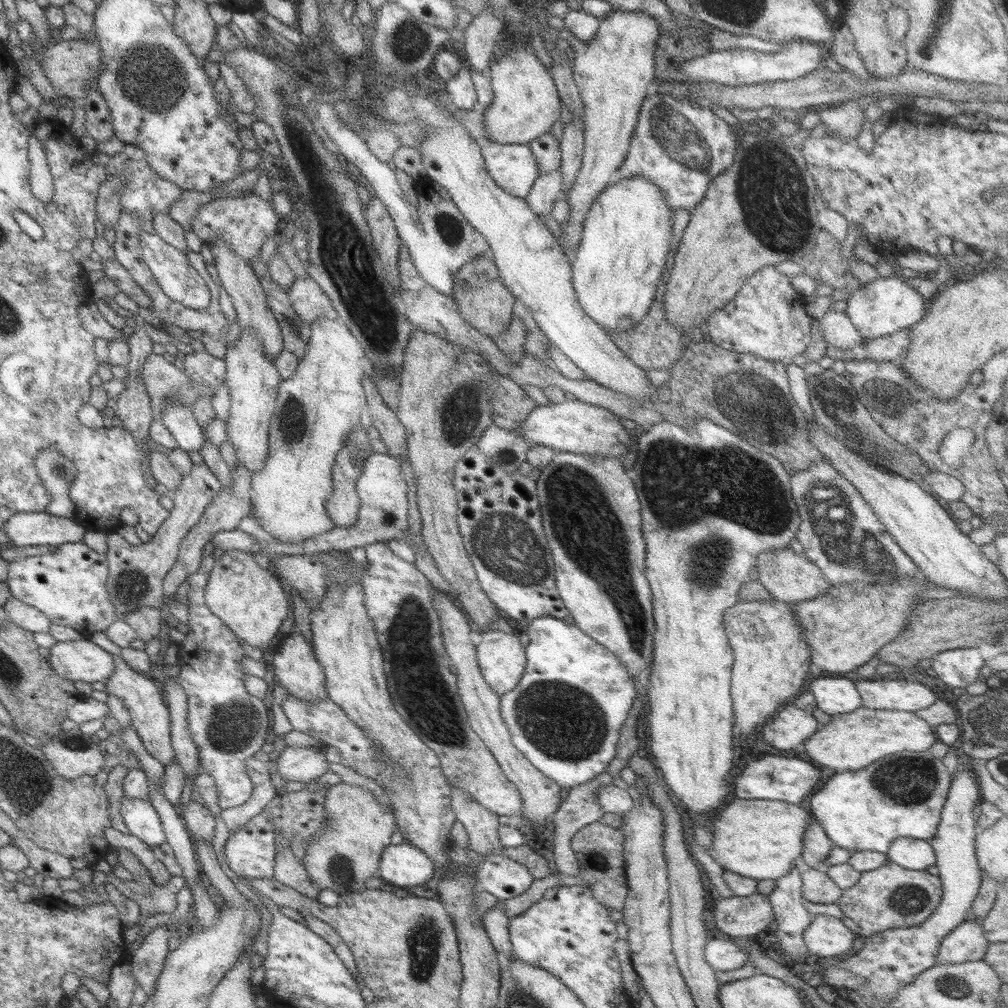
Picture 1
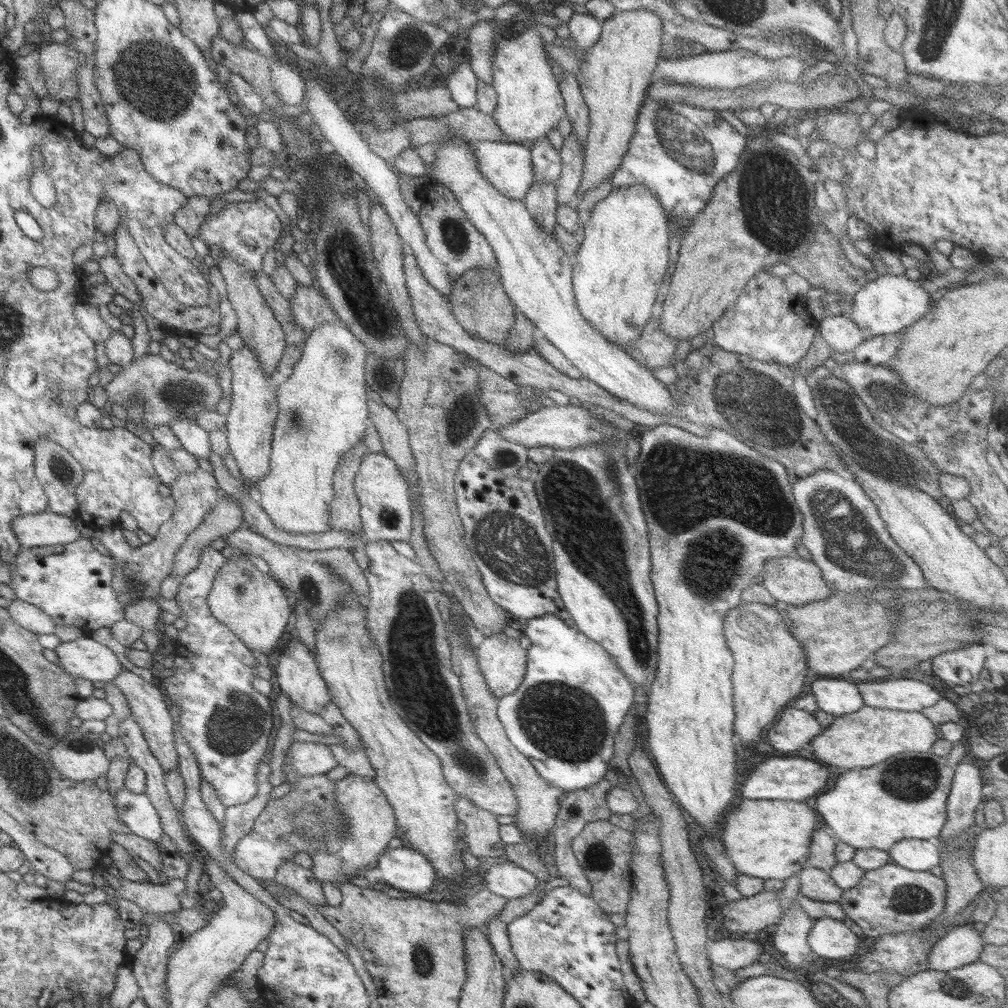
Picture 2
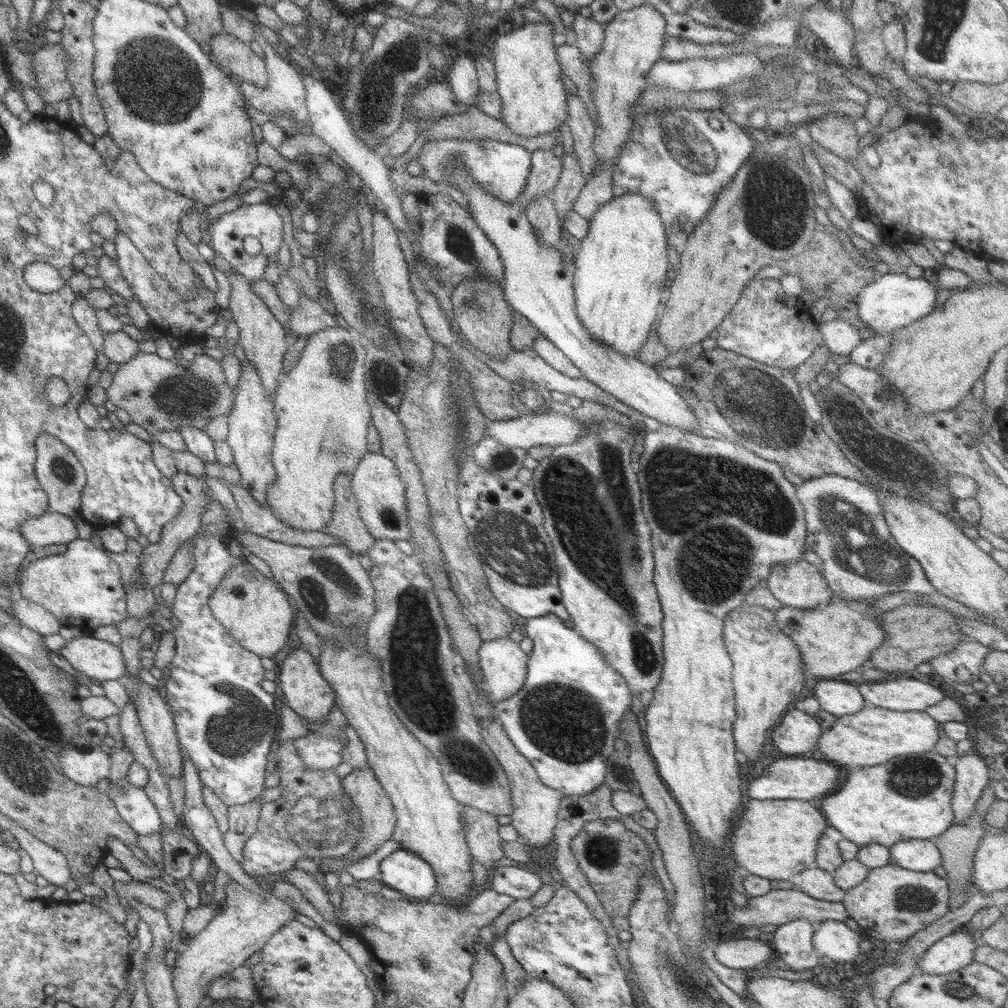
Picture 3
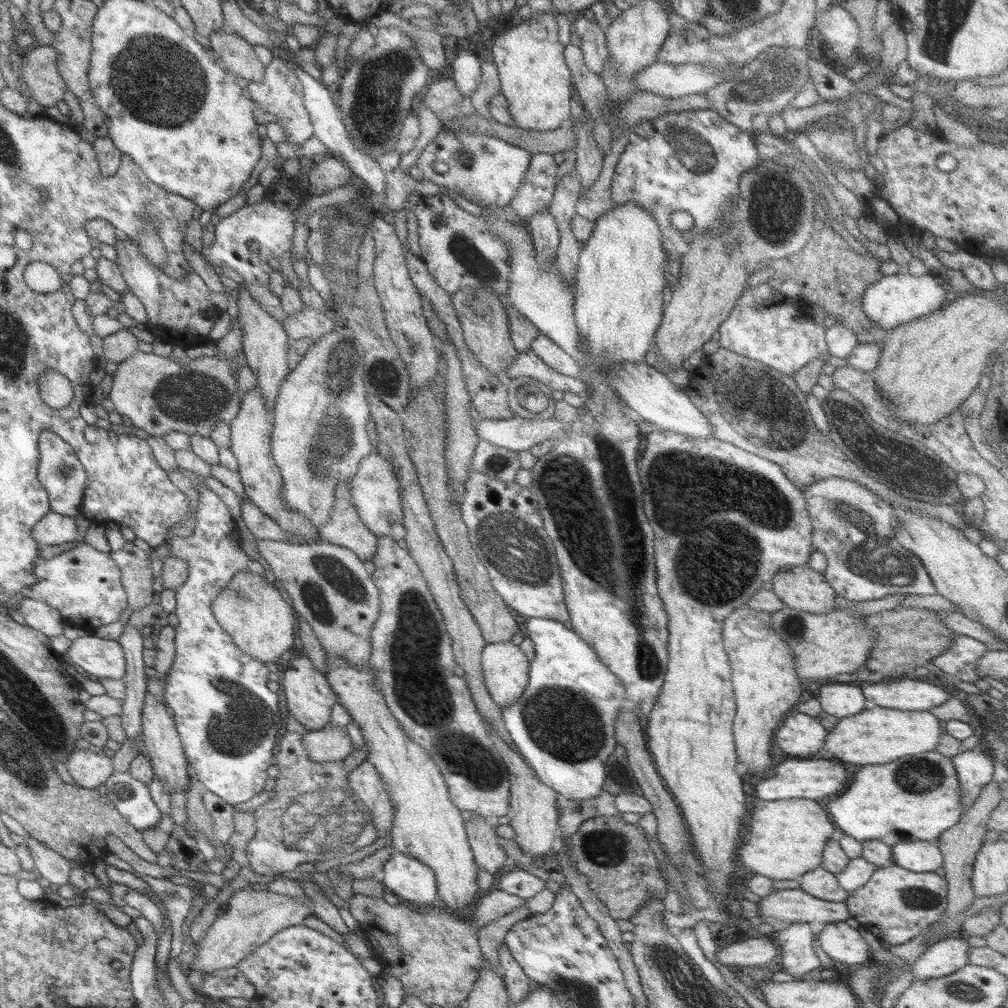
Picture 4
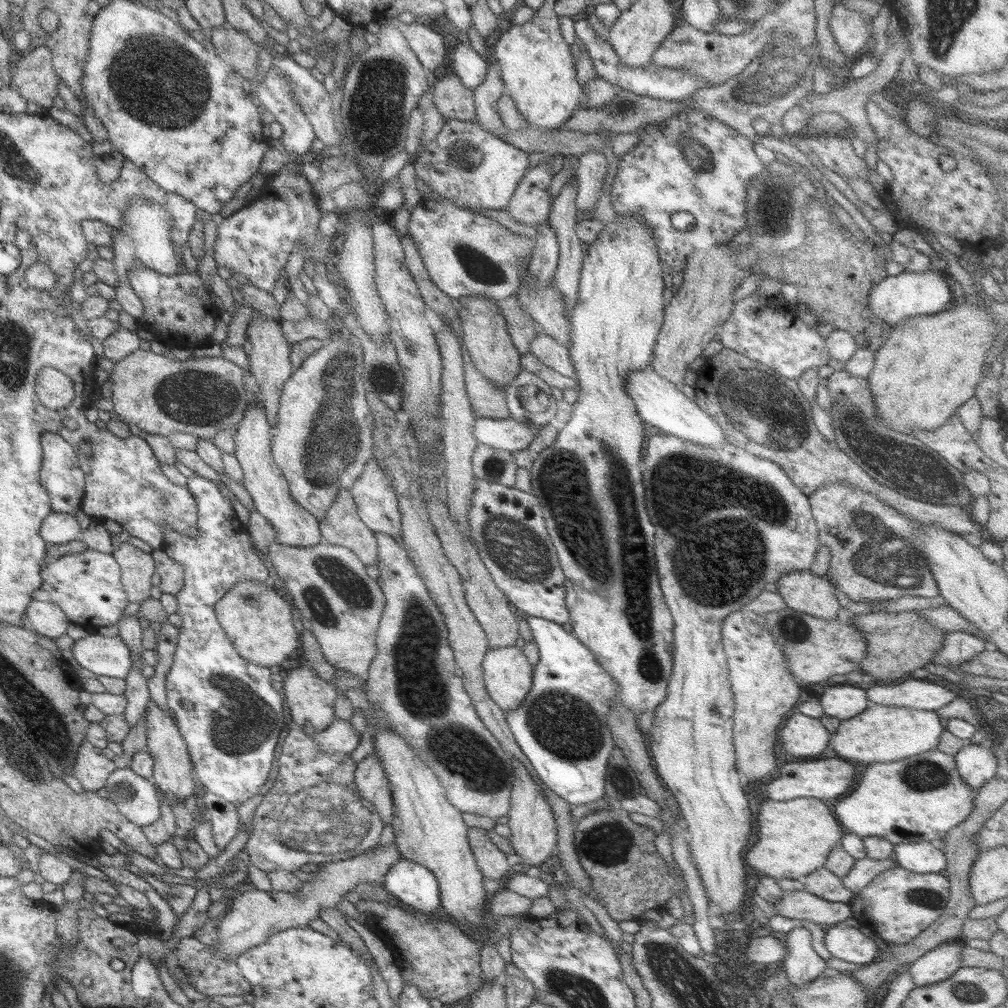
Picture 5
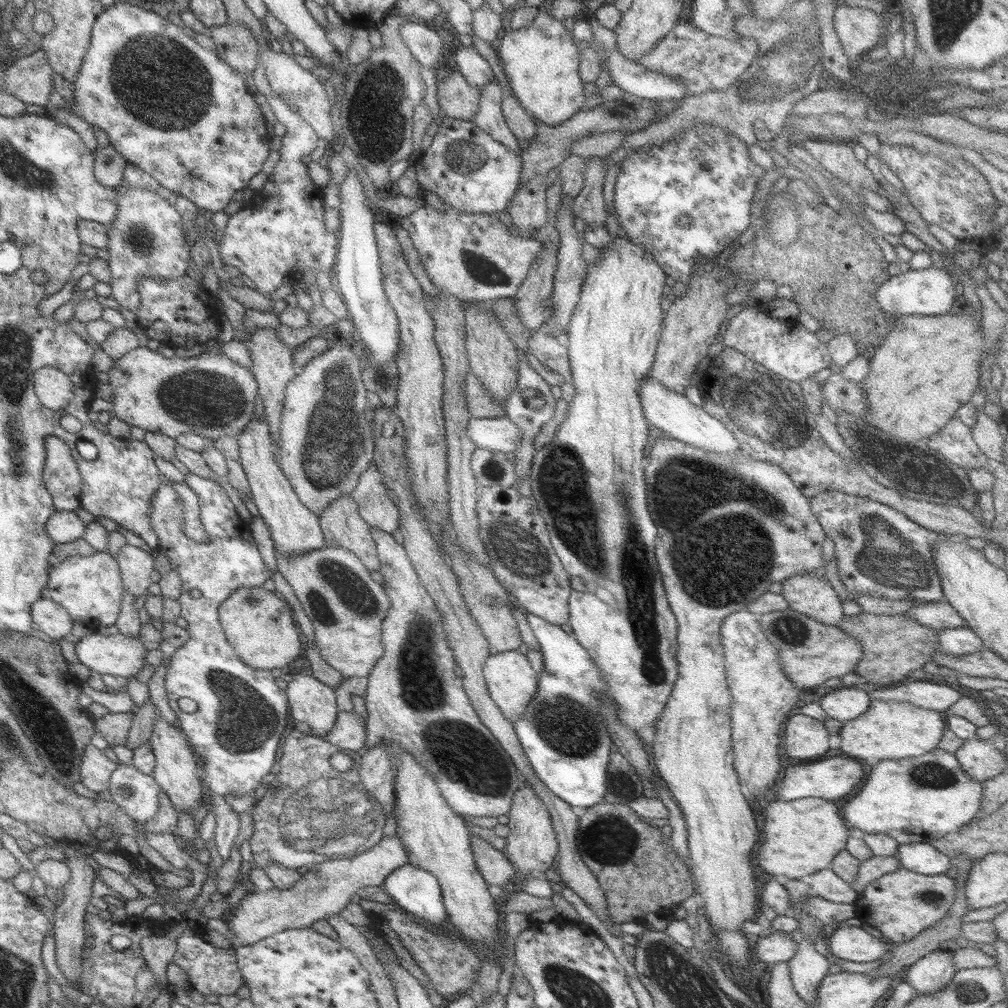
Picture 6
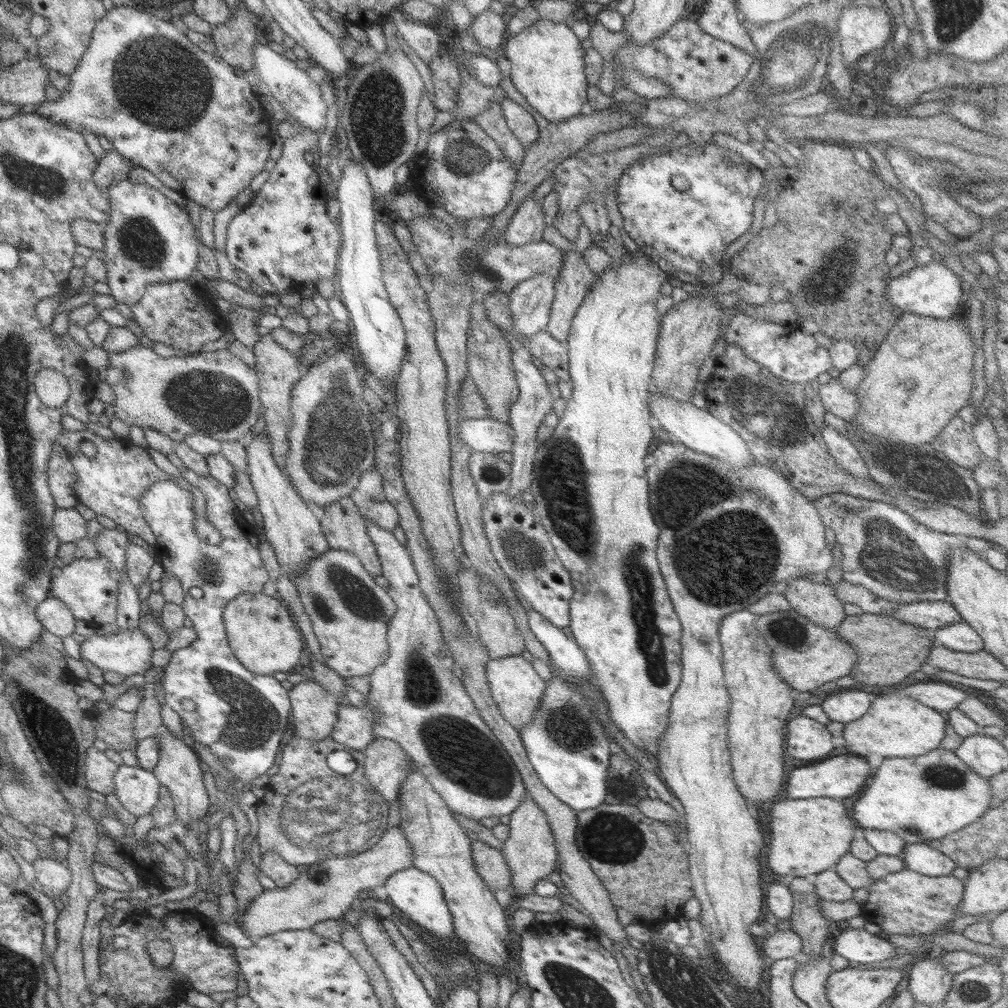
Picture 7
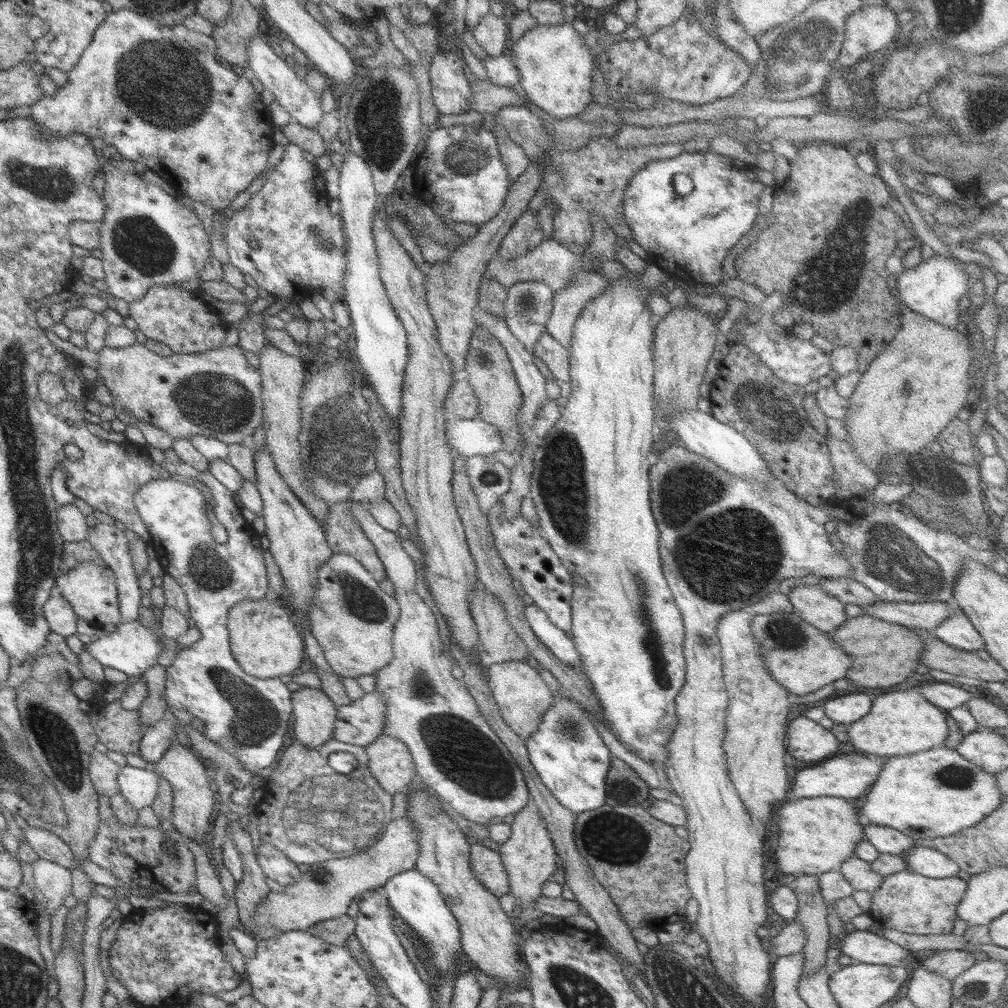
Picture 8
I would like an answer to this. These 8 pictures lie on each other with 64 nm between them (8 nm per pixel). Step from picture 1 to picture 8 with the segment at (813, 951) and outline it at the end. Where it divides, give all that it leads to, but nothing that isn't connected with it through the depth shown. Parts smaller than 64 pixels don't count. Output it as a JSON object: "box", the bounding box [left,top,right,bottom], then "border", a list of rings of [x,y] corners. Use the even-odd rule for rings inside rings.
{"box":[841,929,910,966],"border":[[[850,929],[841,940],[843,954],[850,956],[854,963],[880,966],[902,964],[910,952],[899,944],[886,940],[880,933]]]}

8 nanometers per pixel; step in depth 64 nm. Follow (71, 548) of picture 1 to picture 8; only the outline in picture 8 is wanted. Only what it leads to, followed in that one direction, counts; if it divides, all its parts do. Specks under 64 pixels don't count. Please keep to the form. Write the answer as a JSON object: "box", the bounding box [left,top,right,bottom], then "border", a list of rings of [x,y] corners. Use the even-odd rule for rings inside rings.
{"box":[54,562,121,627],"border":[[[81,562],[78,566],[70,568],[66,573],[60,572],[57,575],[54,592],[62,595],[72,605],[78,617],[84,618],[97,627],[120,623],[121,616],[115,576],[108,566],[100,568],[87,562]]]}

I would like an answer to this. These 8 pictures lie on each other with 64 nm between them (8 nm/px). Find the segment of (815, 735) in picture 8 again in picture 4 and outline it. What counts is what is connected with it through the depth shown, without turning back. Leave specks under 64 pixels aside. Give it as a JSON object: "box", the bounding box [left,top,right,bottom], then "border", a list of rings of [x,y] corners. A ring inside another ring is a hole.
{"box":[773,710,828,756],"border":[[[792,710],[792,716],[786,715],[784,724],[777,729],[773,742],[786,754],[812,756],[823,752],[826,735],[828,732],[815,717]]]}

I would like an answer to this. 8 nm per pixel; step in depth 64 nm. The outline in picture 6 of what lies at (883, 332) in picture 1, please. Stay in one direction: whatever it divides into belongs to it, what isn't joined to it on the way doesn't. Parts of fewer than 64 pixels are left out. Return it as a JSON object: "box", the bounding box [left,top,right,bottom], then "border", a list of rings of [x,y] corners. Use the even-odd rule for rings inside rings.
{"box":[875,268,956,318],"border":[[[930,268],[912,270],[898,276],[890,276],[884,285],[880,285],[875,297],[883,313],[898,318],[902,315],[942,316],[950,312],[956,302],[954,280],[945,268]]]}

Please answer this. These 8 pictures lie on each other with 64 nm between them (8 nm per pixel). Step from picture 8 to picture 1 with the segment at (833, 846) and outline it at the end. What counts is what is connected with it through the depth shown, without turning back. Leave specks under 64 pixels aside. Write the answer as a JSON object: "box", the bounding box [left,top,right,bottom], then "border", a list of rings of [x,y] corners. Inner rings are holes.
{"box":[706,799,813,880],"border":[[[734,799],[728,802],[720,811],[716,812],[708,822],[712,831],[713,844],[710,851],[706,851],[722,867],[746,878],[756,880],[778,880],[786,876],[803,856],[804,833],[813,818],[809,812],[799,804],[790,804],[777,800],[744,800]]]}

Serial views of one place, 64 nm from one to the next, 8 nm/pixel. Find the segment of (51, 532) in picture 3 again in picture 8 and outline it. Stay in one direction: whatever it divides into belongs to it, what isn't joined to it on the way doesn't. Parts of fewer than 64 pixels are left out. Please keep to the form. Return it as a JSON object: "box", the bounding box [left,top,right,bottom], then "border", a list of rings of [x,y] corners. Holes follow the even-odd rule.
{"box":[54,505,90,542],"border":[[[74,505],[57,507],[57,520],[54,527],[58,530],[61,542],[78,542],[87,538],[90,526],[86,523],[86,517]]]}

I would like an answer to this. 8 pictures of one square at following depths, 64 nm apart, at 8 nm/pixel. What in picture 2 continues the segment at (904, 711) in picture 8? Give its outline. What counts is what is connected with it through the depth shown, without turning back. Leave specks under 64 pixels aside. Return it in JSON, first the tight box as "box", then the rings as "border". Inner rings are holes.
{"box":[810,706,939,770],"border":[[[864,706],[858,712],[836,718],[812,740],[810,748],[818,763],[840,770],[852,770],[876,766],[902,752],[929,752],[939,739],[937,726],[920,712],[899,712]]]}

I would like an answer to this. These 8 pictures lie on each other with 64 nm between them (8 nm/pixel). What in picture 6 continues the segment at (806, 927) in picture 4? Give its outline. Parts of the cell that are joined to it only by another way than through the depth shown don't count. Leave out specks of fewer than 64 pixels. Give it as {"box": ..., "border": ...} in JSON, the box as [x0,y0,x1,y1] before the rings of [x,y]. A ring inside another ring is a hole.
{"box":[787,931,831,1004],"border":[[[792,931],[790,936],[797,942],[794,956],[787,961],[791,983],[804,1002],[813,1004],[819,996],[820,983],[829,974],[831,962],[801,932]]]}

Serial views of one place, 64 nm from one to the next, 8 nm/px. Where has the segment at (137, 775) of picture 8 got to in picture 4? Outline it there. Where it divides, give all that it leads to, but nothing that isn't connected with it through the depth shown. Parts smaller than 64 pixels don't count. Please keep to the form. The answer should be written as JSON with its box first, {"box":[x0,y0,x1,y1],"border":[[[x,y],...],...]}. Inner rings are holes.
{"box":[105,771,160,832],"border":[[[128,771],[123,773],[112,773],[105,782],[108,797],[116,807],[117,812],[124,818],[130,826],[136,830],[144,832],[148,828],[154,828],[160,818],[160,809],[151,799],[150,789],[145,782],[137,781]]]}

